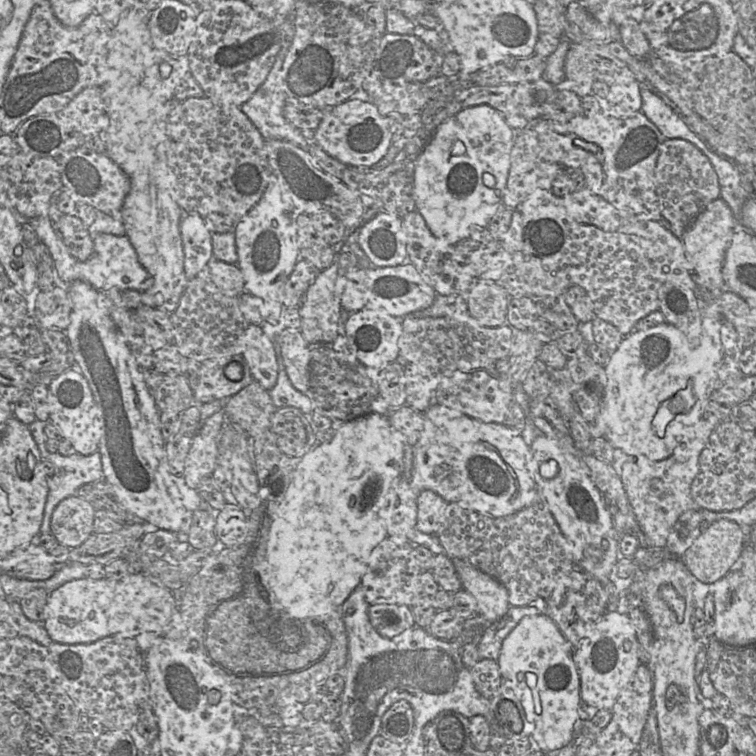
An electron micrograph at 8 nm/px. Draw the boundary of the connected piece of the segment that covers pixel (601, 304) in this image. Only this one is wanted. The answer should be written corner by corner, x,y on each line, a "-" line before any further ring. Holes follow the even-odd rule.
588,95
581,98
581,112
576,114
567,123
558,123
550,119
542,119
529,122
529,125
524,129
512,130
514,131
514,139
510,157
510,169
505,187
505,195
503,197
503,206
512,210
511,222
507,230
498,238
492,235
488,227
474,229
469,237
462,240
464,245
479,247
499,239
512,258
513,271
527,284
527,296
533,299
563,295
565,290
572,285
583,287
594,304
596,317
613,324
623,336
627,336
635,330
635,325
638,320
659,309
658,291
663,283
683,282
697,292
695,289
695,286
699,286
697,283
697,275
686,256
681,238
675,237
662,225
664,217
661,208
659,208
659,200
656,195
654,171
662,144
666,138
643,113
628,116
627,118
614,118
603,113
596,96
-
565,169
580,170
585,178
585,188
566,196
558,197
552,193
551,188
558,174
562,173

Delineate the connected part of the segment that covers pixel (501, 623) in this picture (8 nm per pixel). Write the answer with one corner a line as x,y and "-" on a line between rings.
527,601
523,605
509,604
507,613
501,619
489,625
477,646
480,659
497,661
504,639
523,617
545,614
547,603
539,609
531,607
531,602

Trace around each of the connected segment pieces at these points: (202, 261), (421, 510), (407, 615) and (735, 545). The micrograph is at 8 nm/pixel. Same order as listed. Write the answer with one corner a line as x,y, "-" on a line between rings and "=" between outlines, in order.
184,213
180,222
180,234
184,252
184,273
188,280
207,267
212,257
212,233
206,228
203,217
197,213
=
423,490
417,496
416,529
430,535
437,535
448,502
432,490
=
373,604
368,615
371,625
384,637
393,638
415,626
412,610
402,604
=
720,519
714,521
692,542
681,560
689,572
702,583
714,583
721,580
737,565
740,555
748,545
748,532
736,522

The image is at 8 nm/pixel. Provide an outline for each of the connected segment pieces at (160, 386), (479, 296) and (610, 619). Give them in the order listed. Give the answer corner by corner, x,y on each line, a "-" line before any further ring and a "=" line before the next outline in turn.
184,374
167,375
151,388
158,410
182,413
196,404
192,389
=
477,281
466,296
468,313
481,326
499,327
507,323
510,297
500,283
=
617,611
606,612
591,626
588,636
574,647
574,661
579,672
583,703
597,709
611,709
641,664
641,645
628,615

